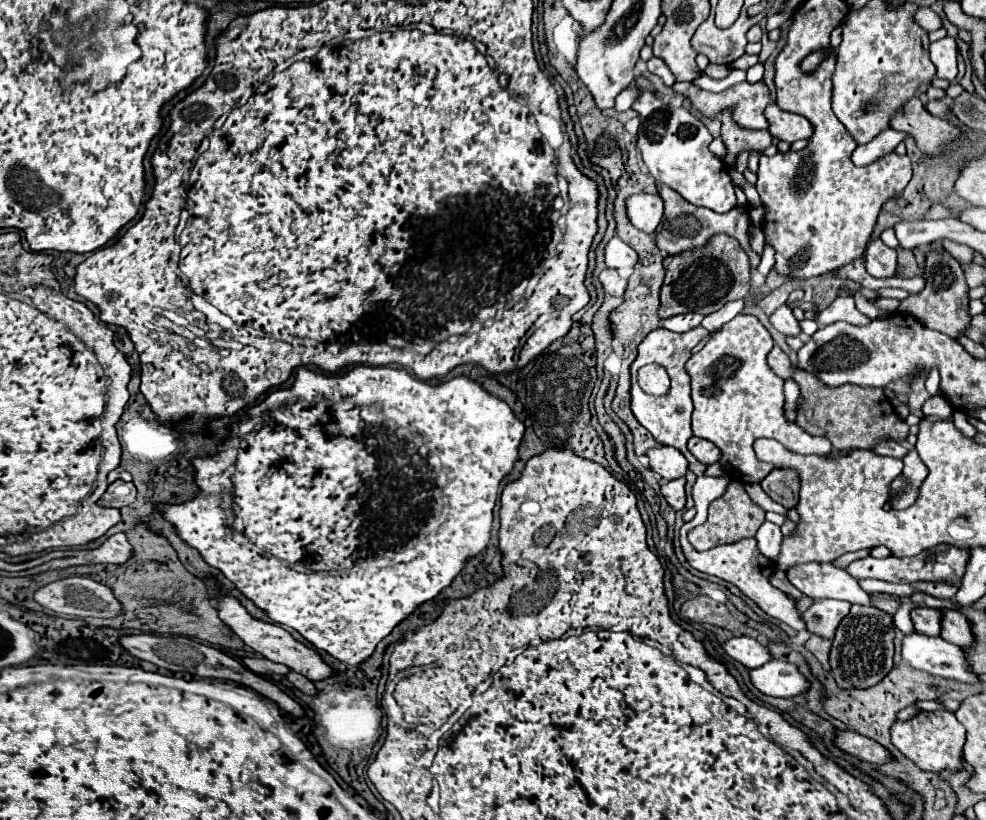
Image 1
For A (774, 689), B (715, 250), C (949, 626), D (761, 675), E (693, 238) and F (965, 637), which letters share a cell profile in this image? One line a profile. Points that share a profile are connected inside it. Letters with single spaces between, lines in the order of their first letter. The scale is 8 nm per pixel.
A D
B
C F
E

